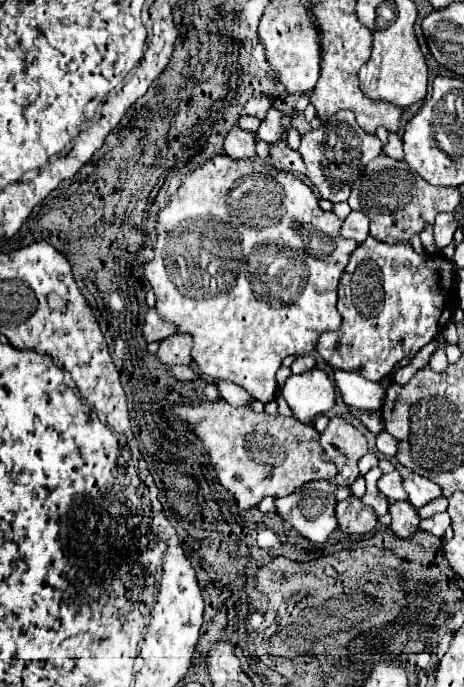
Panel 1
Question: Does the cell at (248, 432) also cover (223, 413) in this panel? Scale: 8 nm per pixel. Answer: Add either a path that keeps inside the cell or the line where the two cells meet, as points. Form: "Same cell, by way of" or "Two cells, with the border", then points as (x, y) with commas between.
Same cell, by way of (233, 422)

